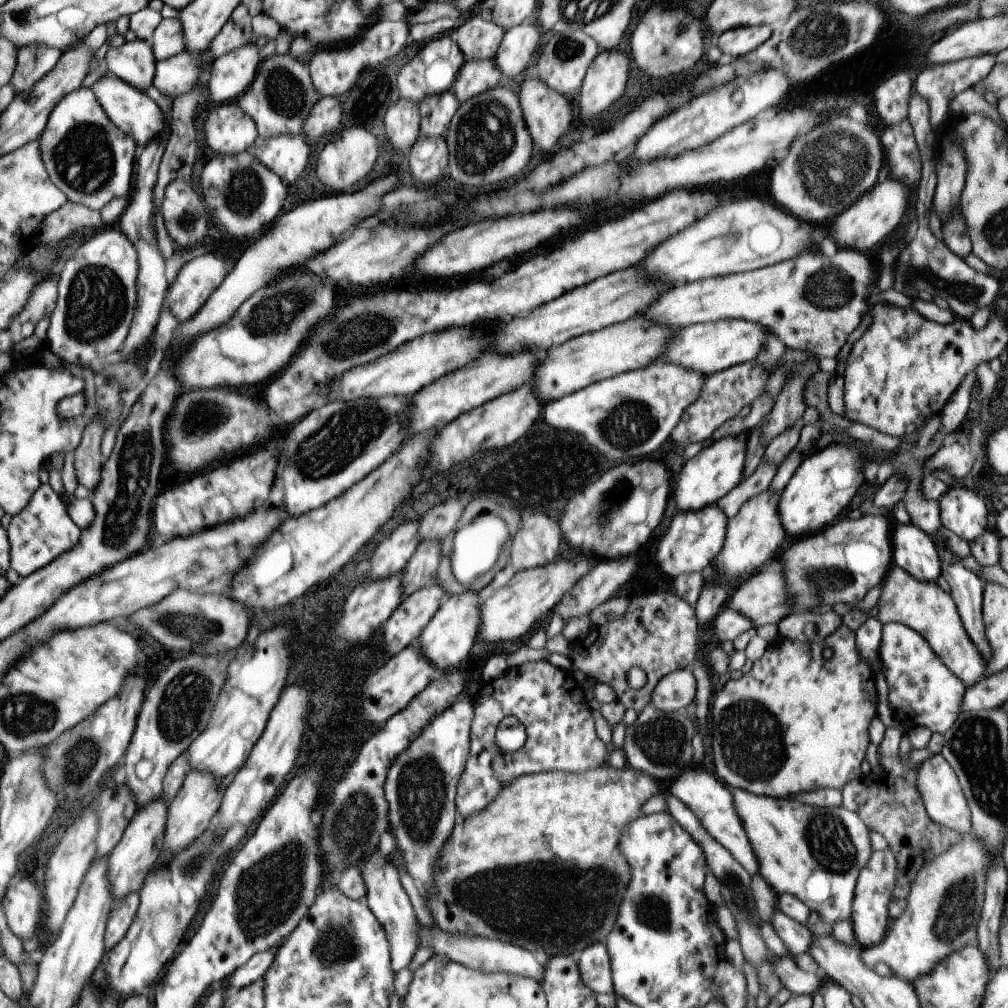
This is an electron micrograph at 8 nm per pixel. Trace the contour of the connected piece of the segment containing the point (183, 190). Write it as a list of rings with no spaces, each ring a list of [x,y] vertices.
[[[172,180],[166,184],[164,188],[164,195],[162,198],[162,205],[160,206],[160,214],[165,220],[165,228],[167,234],[173,242],[177,242],[183,252],[193,246],[195,242],[199,242],[205,236],[205,228],[207,228],[207,212],[203,207],[202,198],[191,189],[189,182],[182,180]]]

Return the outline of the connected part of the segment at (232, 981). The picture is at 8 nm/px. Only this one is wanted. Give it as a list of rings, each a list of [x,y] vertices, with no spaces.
[[[271,948],[250,956],[239,968],[236,968],[223,980],[221,987],[224,988],[224,992],[229,988],[238,989],[251,984],[254,980],[261,979],[268,966],[271,966],[273,962],[275,950],[277,948]]]

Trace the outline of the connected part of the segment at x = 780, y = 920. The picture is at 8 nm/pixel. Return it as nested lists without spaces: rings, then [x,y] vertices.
[[[775,908],[771,913],[769,923],[791,957],[803,954],[809,948],[813,935],[805,925],[789,918],[779,908]]]

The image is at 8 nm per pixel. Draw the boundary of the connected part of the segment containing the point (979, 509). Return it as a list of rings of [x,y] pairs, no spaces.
[[[952,485],[937,500],[940,524],[967,543],[975,540],[987,524],[985,503],[973,489]]]

